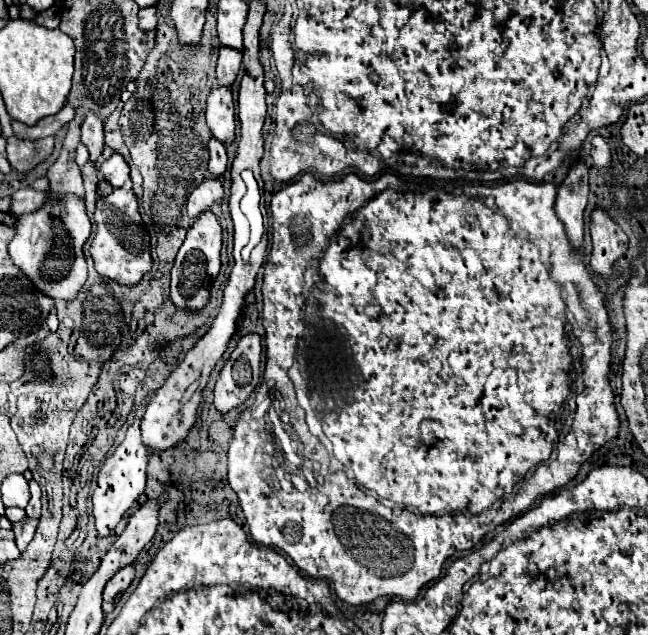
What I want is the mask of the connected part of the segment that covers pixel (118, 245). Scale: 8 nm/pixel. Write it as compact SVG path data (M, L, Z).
M114 188L114 192L106 198L100 198L94 212L96 236L90 244L90 256L94 260L94 268L100 276L120 284L120 286L136 286L146 272L152 268L150 258L150 236L142 234L142 216L138 212L138 200L132 190Z

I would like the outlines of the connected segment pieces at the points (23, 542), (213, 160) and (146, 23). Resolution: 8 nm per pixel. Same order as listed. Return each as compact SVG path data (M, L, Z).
M26 518L26 520L22 520L22 522L12 524L12 532L16 534L16 544L18 544L20 552L24 552L24 550L28 548L30 540L34 538L36 526L38 526L38 520L34 520L34 518Z
M212 138L210 144L208 144L208 150L210 150L210 174L214 178L222 178L224 172L226 172L226 148L216 140Z
M156 6L142 8L142 10L138 12L138 18L140 18L140 28L142 28L142 30L154 30L156 24L158 24L158 18L156 18Z

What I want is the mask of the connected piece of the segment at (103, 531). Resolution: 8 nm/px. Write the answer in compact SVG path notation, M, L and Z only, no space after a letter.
M150 396L144 400L142 406L138 406L136 410L136 420L134 424L128 428L126 432L126 440L116 448L116 452L106 460L106 464L102 466L100 474L98 474L98 486L94 490L92 496L92 504L94 504L94 518L96 518L96 532L100 536L108 536L114 526L120 522L120 518L124 516L124 512L132 506L132 502L144 494L144 486L146 486L146 466L148 466L148 452L144 448L144 444L140 442L140 418L144 414L146 402L150 400Z

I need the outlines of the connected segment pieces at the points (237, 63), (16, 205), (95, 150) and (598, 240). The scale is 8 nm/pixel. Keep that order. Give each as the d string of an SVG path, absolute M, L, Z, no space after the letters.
M220 48L218 68L216 68L216 84L232 88L240 66L242 66L242 54L240 52L236 52L232 48Z
M22 188L14 194L14 200L12 200L12 208L10 208L10 214L16 214L16 216L22 216L22 214L28 214L32 210L38 210L40 206L44 206L44 198L46 194L44 192L38 192L34 188Z
M88 112L82 124L82 144L90 152L90 162L92 164L100 162L102 148L104 148L104 130L102 130L102 120L96 118L94 112Z
M594 208L590 214L590 234L592 234L592 270L610 278L612 266L624 256L628 248L628 236L614 222L614 218L604 208Z

